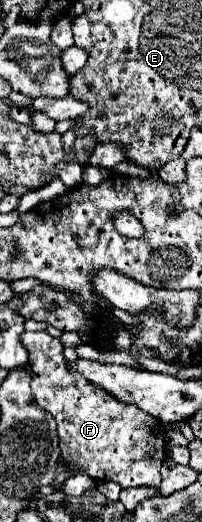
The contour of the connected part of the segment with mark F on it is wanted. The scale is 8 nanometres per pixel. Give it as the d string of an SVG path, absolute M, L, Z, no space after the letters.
M24 331L20 337L30 355L32 393L36 403L58 423L60 449L64 461L80 467L98 481L114 481L120 487L160 485L160 467L164 463L164 427L148 417L136 405L124 405L110 393L96 389L84 377L68 373L62 355L62 343L46 331Z

